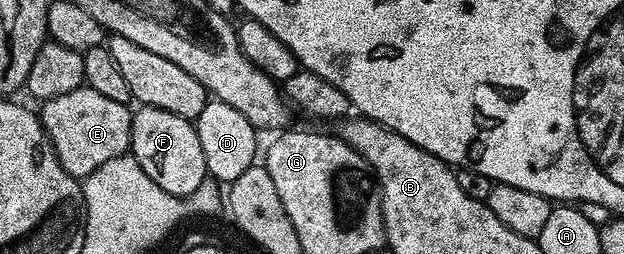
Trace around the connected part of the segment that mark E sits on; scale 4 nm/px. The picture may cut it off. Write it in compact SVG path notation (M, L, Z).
M83 84L72 92L64 92L64 96L41 103L40 117L64 172L76 179L84 180L96 172L100 164L108 164L108 160L116 160L130 149L131 107L125 102L108 100L108 96L96 92L91 86Z

